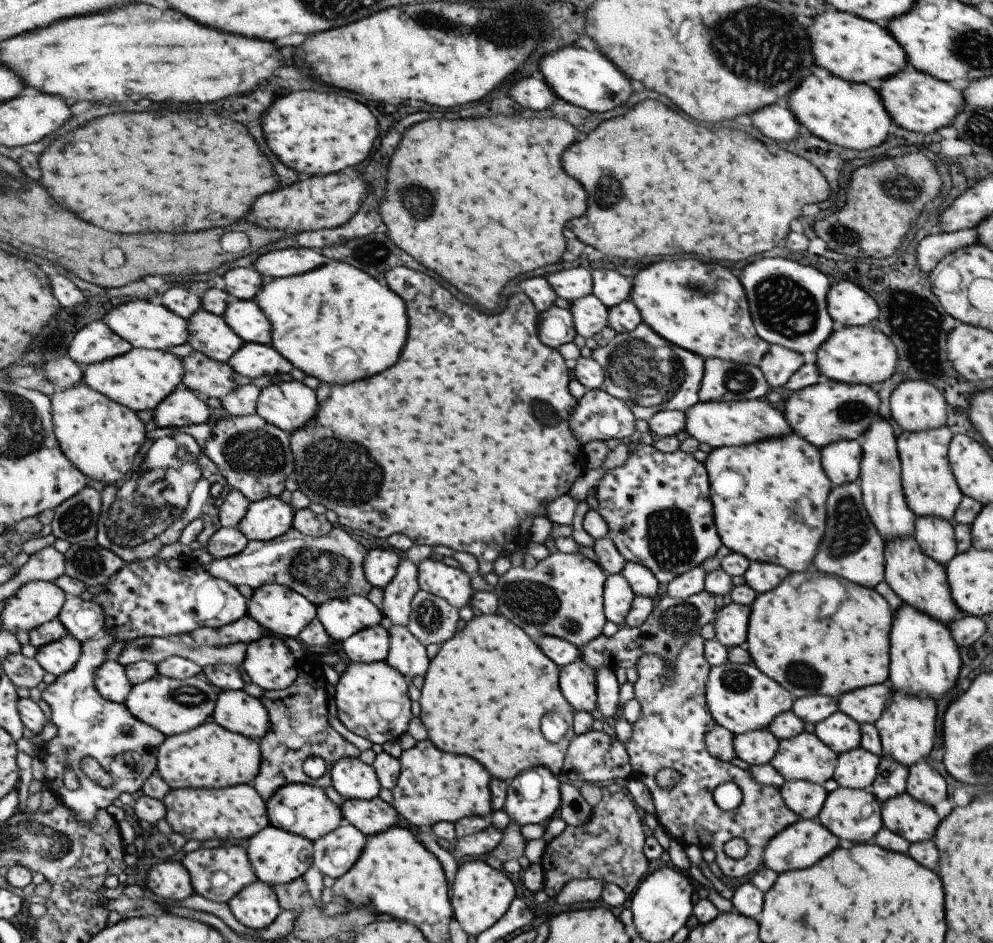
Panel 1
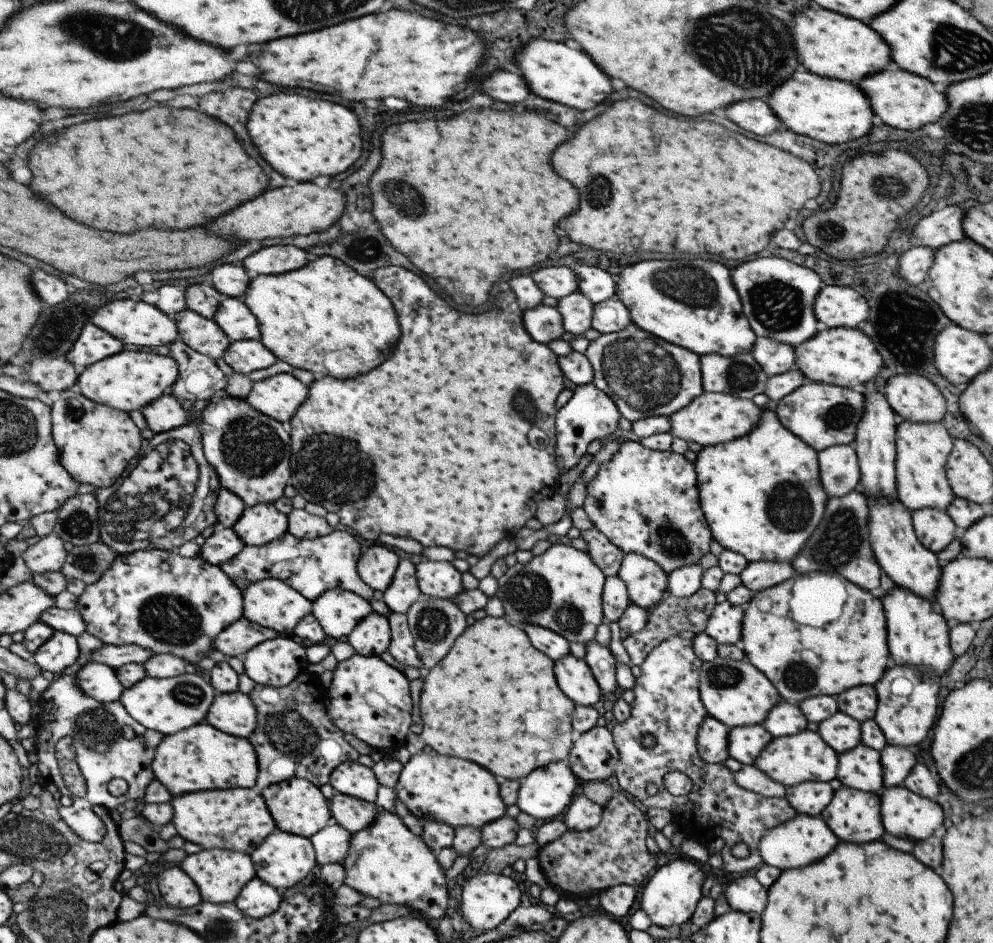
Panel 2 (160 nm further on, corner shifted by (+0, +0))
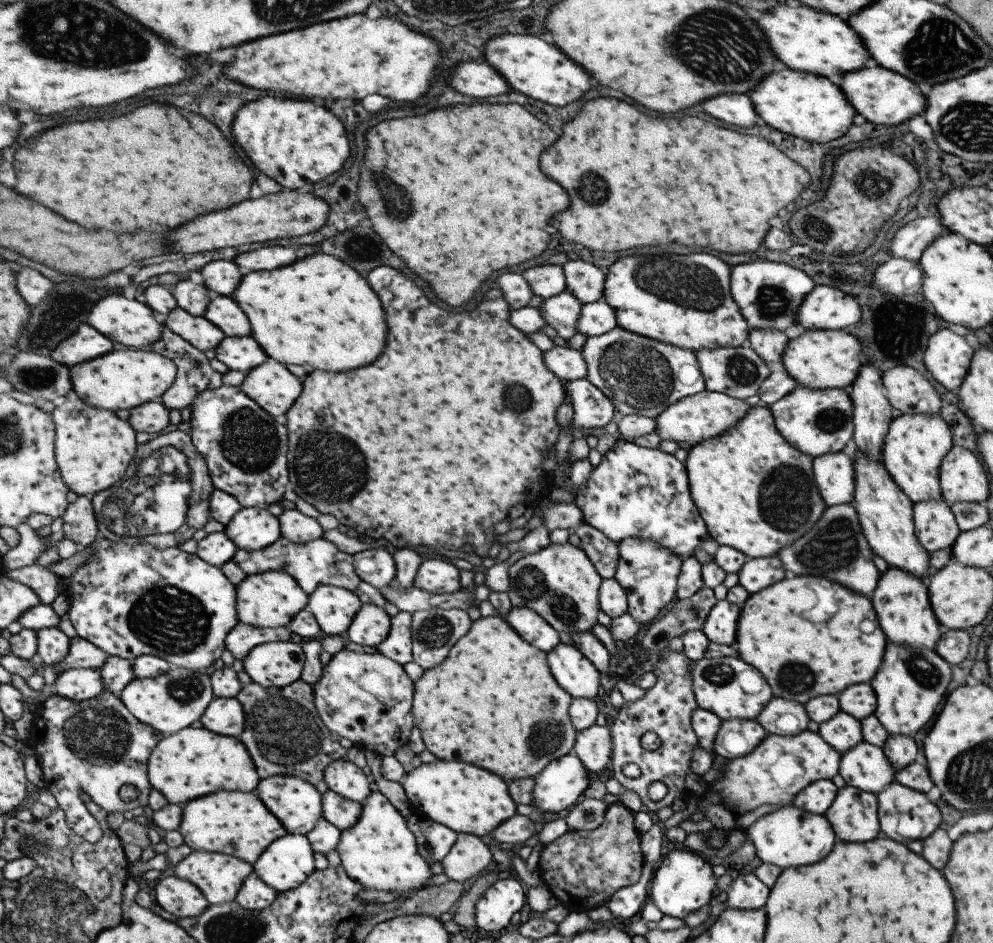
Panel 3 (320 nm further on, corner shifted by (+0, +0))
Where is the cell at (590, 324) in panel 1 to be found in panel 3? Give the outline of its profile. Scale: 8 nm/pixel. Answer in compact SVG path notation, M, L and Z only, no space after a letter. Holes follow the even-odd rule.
M567 291L543 299L539 312L545 325L551 326L563 340L576 333L575 323L581 310L581 303Z

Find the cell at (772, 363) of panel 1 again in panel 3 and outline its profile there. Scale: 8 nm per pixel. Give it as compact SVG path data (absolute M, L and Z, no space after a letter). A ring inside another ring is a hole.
M752 328L746 343L767 363L779 362L788 341L783 331L771 328Z

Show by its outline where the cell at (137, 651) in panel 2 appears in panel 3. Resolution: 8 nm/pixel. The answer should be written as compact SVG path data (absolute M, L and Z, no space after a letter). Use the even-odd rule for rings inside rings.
M76 636L72 638L70 654L55 667L61 668L63 671L69 669L100 669L108 658L108 654L102 648L95 646L86 638Z

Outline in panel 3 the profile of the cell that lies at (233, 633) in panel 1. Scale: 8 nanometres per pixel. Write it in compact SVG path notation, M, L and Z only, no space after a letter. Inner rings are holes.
M239 623L226 638L226 648L235 659L243 661L256 646L275 641L290 641L293 633L288 627L254 627Z

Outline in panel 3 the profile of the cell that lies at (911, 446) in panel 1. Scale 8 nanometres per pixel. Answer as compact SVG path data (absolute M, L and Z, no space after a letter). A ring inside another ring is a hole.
M903 413L892 418L882 442L880 462L891 480L907 495L912 503L929 499L942 499L938 485L939 465L953 446L950 428L939 413Z

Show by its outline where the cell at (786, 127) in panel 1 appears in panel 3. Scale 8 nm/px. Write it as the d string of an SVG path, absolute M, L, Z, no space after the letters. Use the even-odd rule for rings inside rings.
M719 94L701 104L703 112L727 126L749 128L759 122L758 114L745 94Z

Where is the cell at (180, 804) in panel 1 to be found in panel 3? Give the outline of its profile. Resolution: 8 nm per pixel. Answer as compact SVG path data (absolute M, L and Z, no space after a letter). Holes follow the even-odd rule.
M219 791L187 803L184 806L180 834L193 850L225 853L255 864L277 839L290 832L271 812L257 792Z

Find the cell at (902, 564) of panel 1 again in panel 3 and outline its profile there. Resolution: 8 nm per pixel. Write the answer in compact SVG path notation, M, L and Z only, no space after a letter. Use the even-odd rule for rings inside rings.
M855 451L852 458L854 491L852 505L858 521L873 554L880 556L889 567L897 567L916 577L925 574L929 567L928 552L919 544L912 521L912 502L891 480L880 461L869 458L861 451Z

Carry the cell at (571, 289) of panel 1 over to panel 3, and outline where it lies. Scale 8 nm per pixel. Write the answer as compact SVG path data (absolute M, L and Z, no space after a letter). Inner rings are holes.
M541 265L521 272L533 295L549 298L566 290L564 274L559 265Z

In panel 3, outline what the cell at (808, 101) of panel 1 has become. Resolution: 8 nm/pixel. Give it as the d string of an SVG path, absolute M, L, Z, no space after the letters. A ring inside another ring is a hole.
M781 61L749 91L749 100L759 120L769 128L814 143L839 138L856 122L856 112L837 84L819 75L791 70Z

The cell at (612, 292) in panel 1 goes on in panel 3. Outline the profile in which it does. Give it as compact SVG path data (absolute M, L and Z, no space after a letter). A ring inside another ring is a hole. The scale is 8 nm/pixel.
M572 260L562 267L567 292L581 304L592 303L602 298L604 272L584 260Z

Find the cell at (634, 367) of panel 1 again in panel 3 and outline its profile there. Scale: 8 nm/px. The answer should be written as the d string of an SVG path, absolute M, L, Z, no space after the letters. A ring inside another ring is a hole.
M614 326L609 332L587 337L580 353L586 364L586 379L597 390L600 390L607 400L611 401L614 409L621 416L634 415L654 420L668 406L704 389L704 382L694 352L636 335L618 326Z

